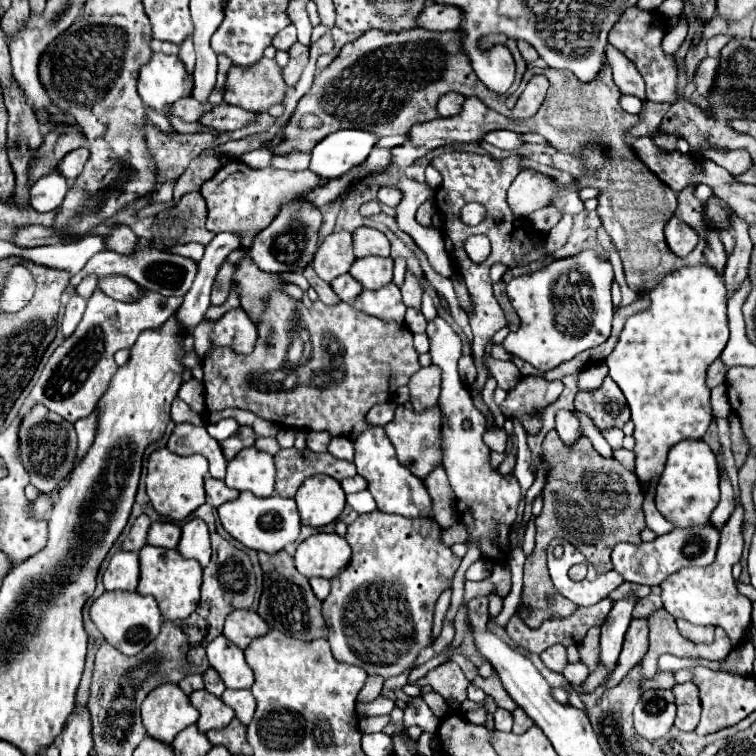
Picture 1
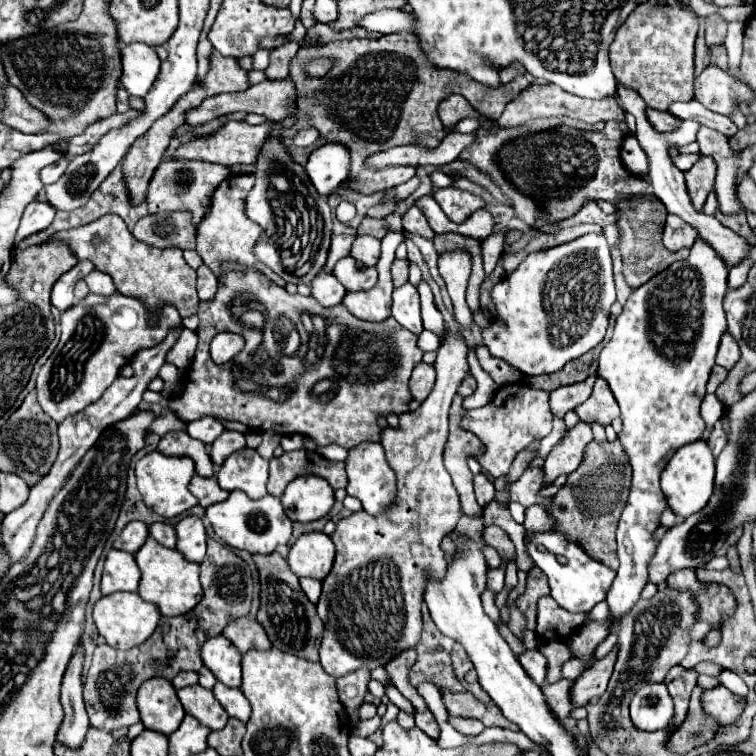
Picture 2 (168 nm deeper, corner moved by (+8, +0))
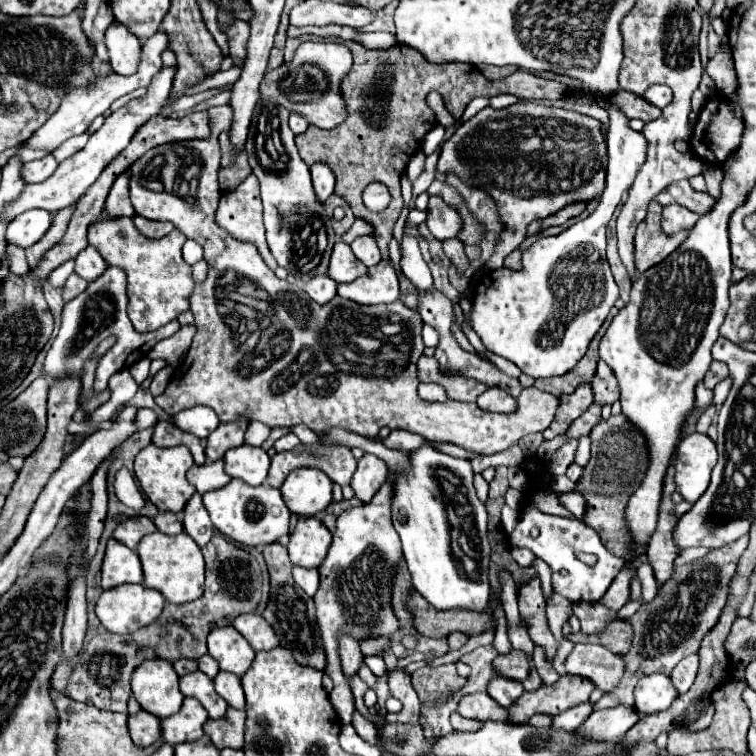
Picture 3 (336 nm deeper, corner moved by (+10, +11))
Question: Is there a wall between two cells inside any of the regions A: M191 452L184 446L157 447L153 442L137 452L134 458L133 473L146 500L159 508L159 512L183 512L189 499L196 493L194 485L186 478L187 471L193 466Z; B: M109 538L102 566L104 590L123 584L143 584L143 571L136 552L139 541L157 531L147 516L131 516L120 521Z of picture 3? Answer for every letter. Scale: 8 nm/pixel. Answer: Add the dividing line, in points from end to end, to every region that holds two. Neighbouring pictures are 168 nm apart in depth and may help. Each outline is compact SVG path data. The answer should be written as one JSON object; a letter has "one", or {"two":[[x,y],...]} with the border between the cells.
{"A":"one","B":{"two":[[113,538],[124,543],[135,550]]}}

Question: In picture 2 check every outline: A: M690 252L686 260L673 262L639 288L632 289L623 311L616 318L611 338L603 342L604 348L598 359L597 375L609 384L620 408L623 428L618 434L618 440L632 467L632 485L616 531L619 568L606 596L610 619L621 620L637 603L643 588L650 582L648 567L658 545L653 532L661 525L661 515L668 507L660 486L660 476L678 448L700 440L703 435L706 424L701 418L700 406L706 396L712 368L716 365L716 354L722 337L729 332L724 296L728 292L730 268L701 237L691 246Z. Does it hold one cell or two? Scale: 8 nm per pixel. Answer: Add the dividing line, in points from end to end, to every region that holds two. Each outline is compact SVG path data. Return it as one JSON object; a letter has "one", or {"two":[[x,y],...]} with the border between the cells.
{"A":"one"}

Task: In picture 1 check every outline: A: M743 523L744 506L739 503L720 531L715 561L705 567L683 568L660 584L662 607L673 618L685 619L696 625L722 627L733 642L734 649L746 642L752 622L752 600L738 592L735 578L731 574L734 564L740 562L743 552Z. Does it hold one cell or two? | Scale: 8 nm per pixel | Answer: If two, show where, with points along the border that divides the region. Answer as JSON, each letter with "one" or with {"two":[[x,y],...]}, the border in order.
{"A":"one"}

